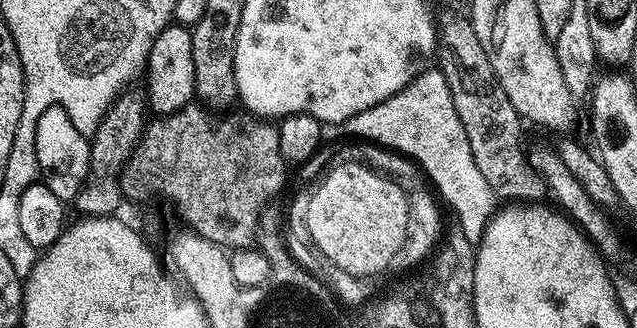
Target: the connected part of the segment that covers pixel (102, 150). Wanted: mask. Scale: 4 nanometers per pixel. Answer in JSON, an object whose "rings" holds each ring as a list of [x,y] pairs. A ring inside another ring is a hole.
{"rings":[[[126,89],[106,108],[104,117],[97,126],[97,131],[90,137],[89,169],[85,175],[84,185],[74,200],[74,206],[80,215],[87,218],[107,218],[113,216],[121,203],[124,203],[122,193],[122,173],[127,161],[134,155],[148,122],[147,92],[130,91]]]}

